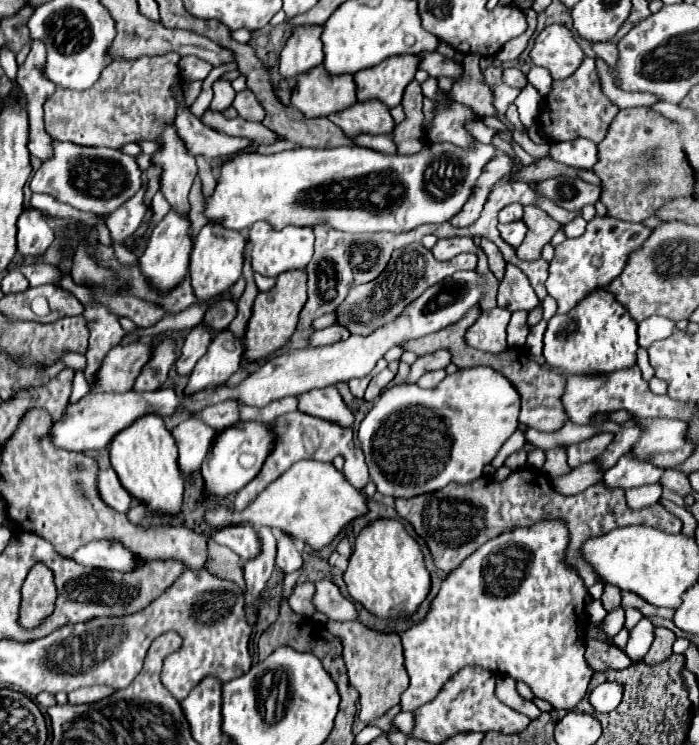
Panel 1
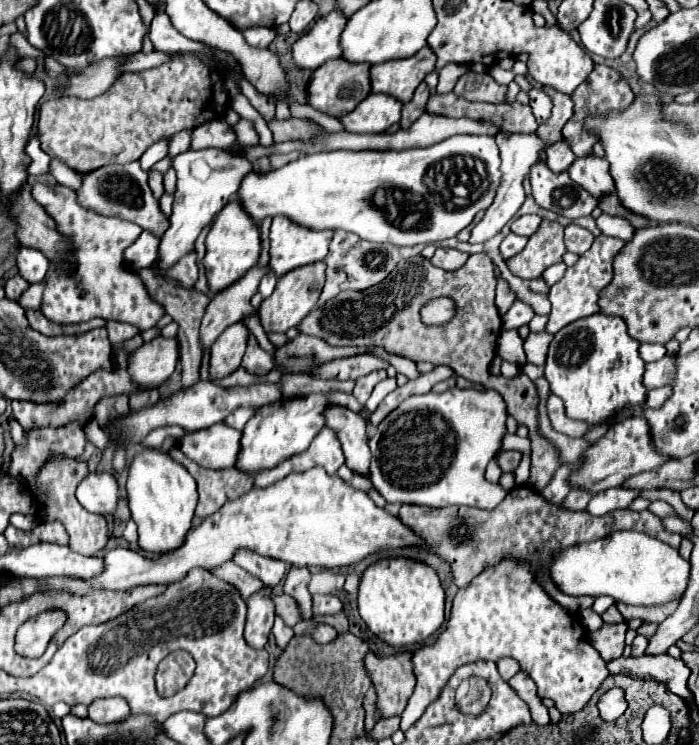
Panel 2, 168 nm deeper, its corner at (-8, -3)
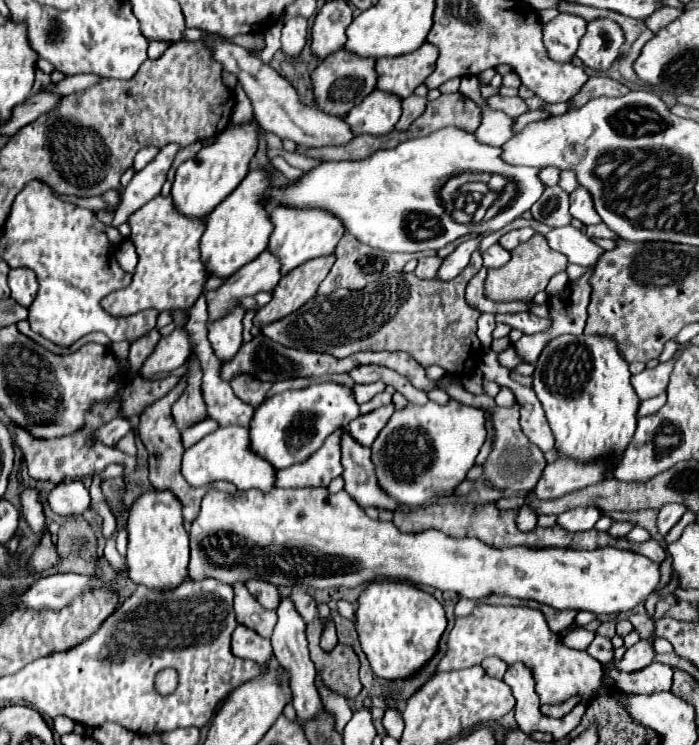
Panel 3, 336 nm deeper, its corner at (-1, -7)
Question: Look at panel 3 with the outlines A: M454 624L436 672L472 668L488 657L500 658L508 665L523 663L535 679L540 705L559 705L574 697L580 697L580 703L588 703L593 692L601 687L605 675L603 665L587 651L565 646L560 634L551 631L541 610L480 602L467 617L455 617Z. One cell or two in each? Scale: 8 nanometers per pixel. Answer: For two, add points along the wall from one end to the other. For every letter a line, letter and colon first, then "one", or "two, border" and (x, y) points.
A: one

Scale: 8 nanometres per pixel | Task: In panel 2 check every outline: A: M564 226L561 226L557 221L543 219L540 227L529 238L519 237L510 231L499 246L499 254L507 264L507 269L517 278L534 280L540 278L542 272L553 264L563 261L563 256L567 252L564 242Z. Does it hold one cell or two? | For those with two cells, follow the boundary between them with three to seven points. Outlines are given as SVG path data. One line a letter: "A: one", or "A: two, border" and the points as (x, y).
A: two, border (528, 238), (518, 253), (504, 260)

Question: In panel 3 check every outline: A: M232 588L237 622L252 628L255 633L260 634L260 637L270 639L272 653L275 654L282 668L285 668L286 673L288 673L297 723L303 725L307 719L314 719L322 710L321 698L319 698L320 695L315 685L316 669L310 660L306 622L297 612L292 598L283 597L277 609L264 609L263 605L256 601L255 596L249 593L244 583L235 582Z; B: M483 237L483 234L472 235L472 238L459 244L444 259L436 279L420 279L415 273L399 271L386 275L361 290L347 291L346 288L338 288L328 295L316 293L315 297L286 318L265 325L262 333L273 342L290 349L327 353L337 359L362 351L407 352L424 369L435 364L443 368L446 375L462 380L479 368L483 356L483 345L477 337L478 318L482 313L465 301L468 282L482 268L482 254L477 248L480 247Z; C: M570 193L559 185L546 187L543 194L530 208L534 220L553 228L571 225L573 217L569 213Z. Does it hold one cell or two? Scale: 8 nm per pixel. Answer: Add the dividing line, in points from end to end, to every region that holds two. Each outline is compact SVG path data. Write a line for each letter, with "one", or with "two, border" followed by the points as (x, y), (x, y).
A: two, border (276, 609), (277, 619), (270, 639)
B: two, border (476, 249), (460, 274), (455, 275), (449, 280), (436, 279)
C: one

